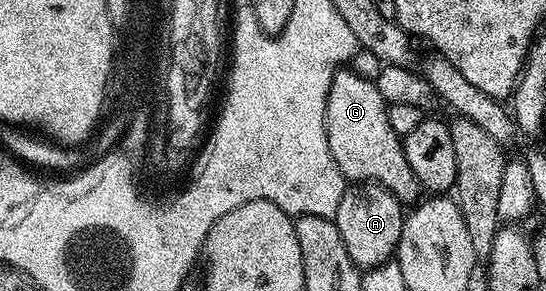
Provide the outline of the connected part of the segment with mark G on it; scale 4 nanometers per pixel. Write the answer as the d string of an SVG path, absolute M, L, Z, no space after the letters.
M350 67L337 68L333 75L327 105L329 150L332 151L337 167L340 168L348 182L375 181L378 185L385 186L398 201L415 203L420 200L421 186L413 175L413 167L409 167L409 163L405 159L403 138L397 135L397 131L393 131L393 126L389 123L387 107L387 100L381 95L381 91L377 91L372 78L362 77L360 73L356 73Z

